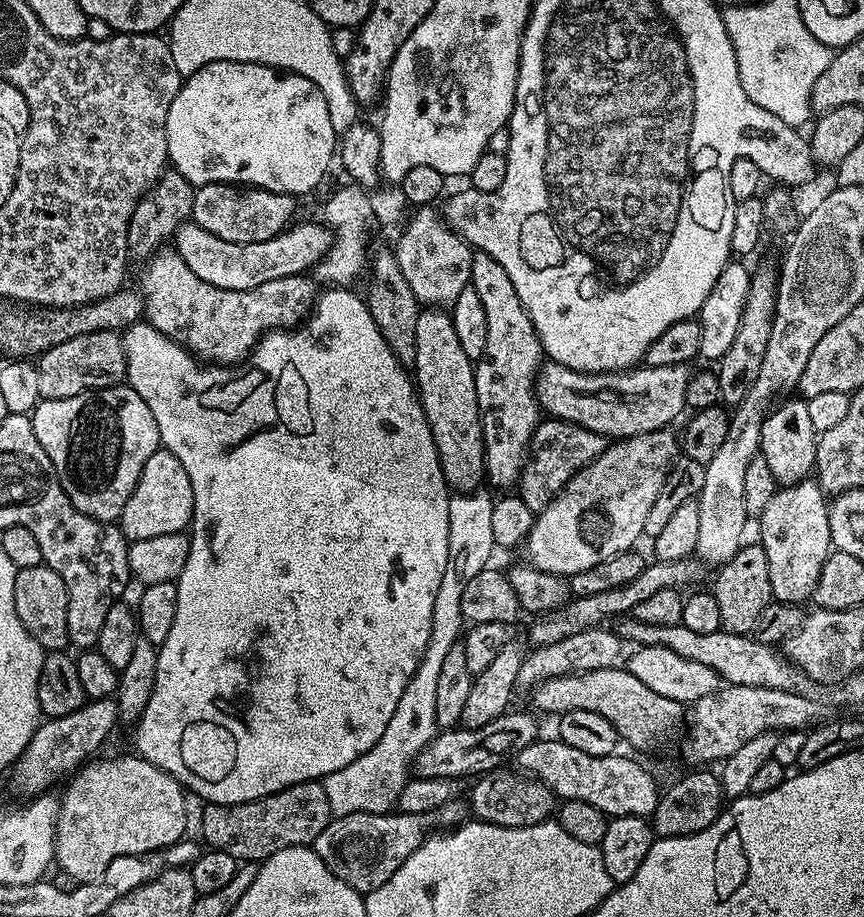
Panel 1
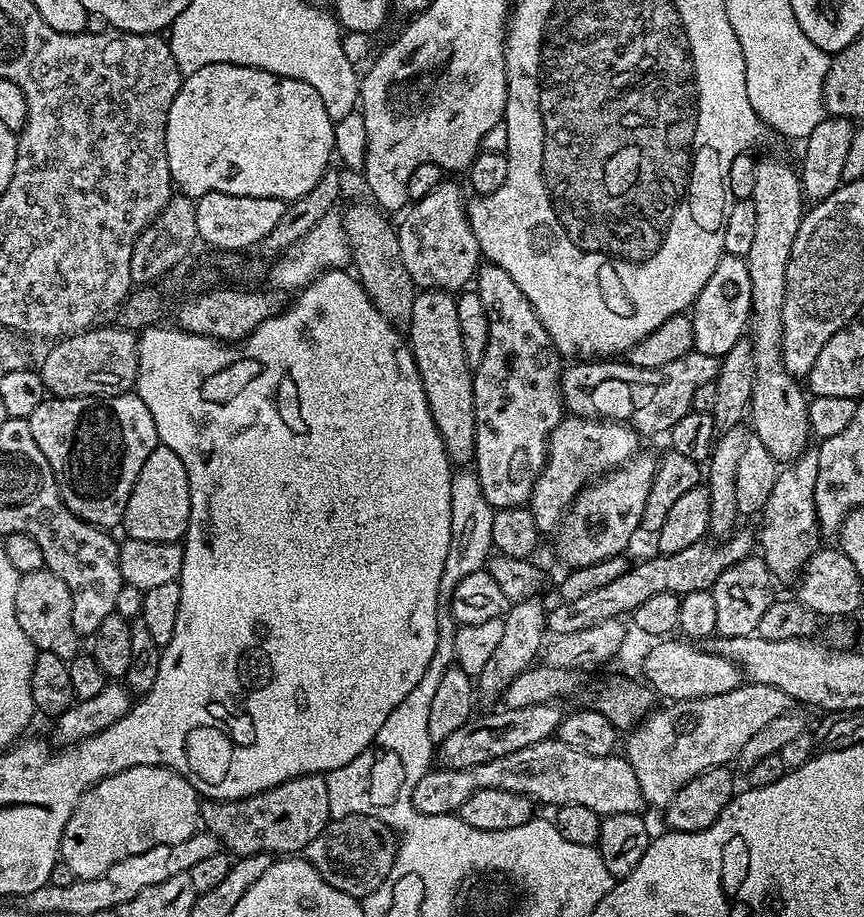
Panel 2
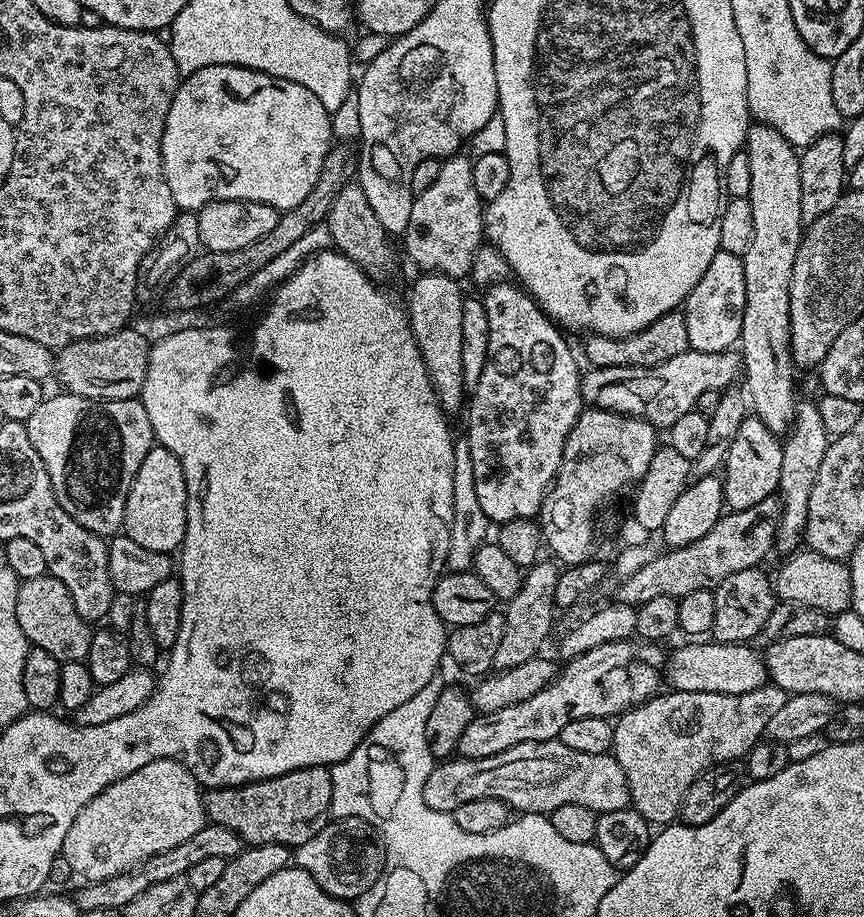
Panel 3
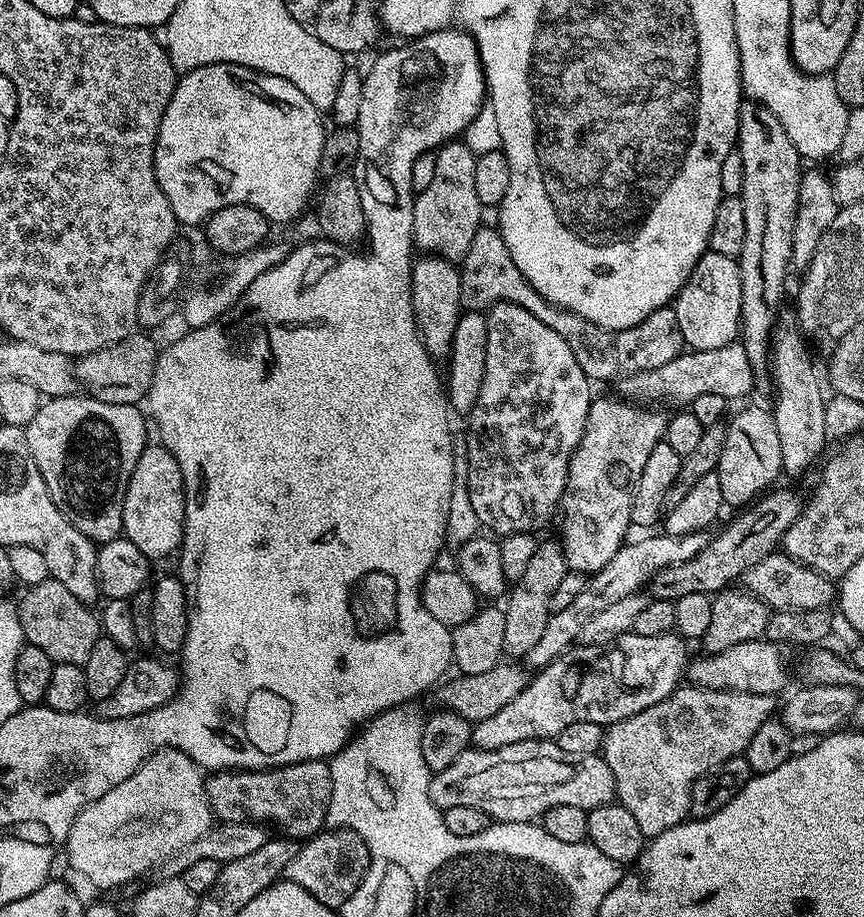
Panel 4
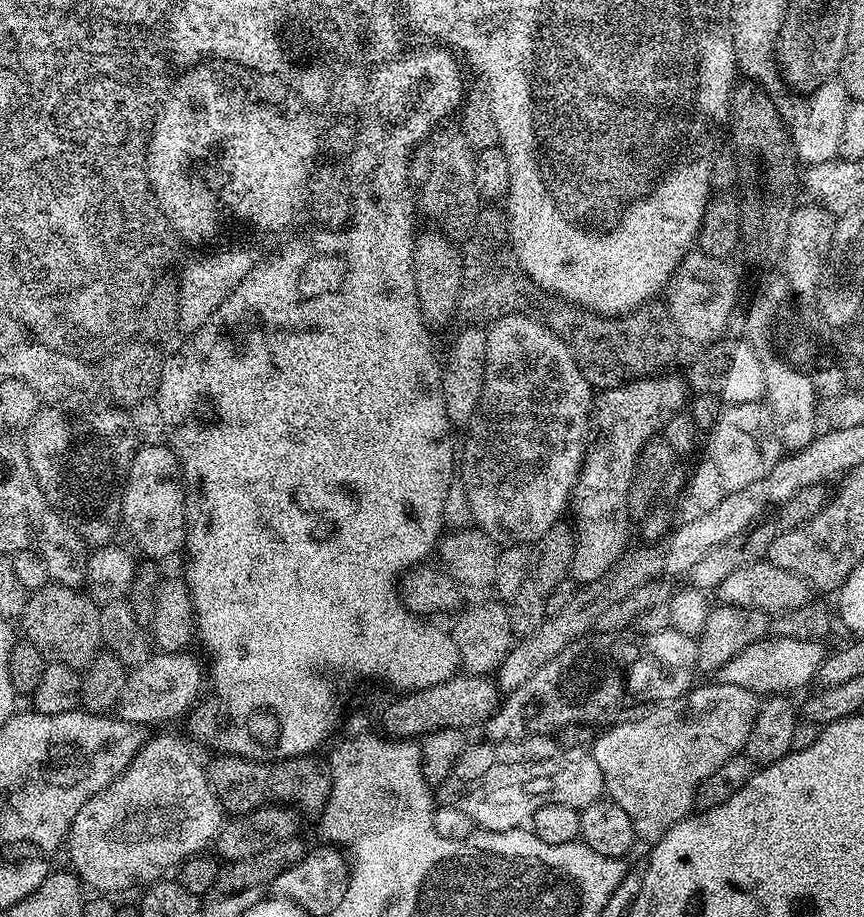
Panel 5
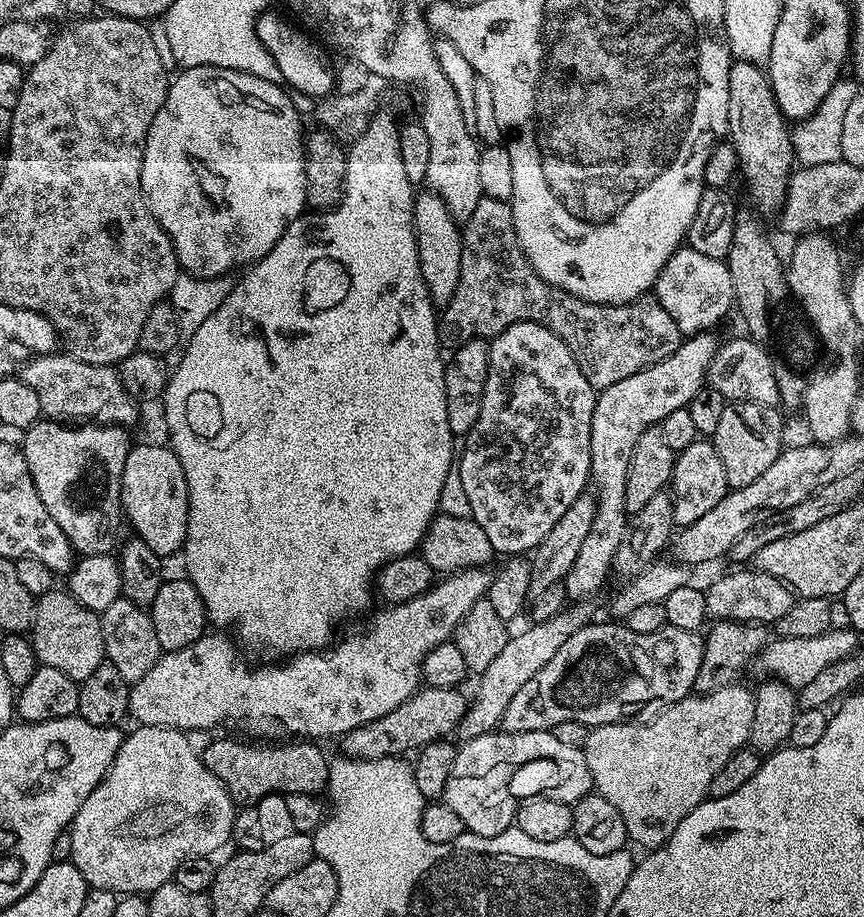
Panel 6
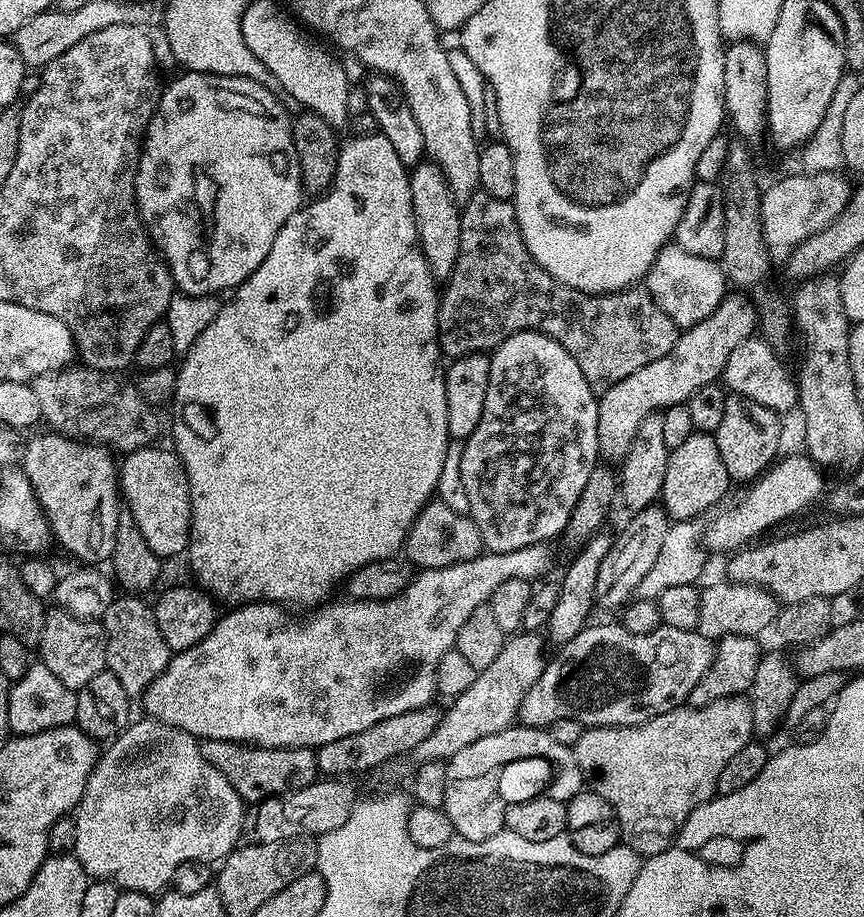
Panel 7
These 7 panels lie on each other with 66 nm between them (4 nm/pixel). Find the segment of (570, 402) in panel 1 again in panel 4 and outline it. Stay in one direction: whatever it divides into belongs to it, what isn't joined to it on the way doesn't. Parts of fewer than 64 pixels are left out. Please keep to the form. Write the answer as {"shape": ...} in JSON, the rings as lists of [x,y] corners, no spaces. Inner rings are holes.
{"shape":[[[733,342],[726,346],[718,346],[718,350],[702,350],[694,352],[685,350],[674,362],[666,362],[666,366],[658,366],[658,370],[646,370],[633,376],[625,376],[619,381],[619,395],[645,406],[659,405],[659,400],[672,406],[690,406],[694,398],[702,394],[722,394],[729,402],[736,402],[752,388],[754,373],[750,366],[750,358],[746,358],[743,343]]]}

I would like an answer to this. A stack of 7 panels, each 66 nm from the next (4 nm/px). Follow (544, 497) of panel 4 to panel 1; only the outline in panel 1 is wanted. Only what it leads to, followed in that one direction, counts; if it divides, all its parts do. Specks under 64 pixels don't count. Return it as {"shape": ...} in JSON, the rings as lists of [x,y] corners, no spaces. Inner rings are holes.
{"shape":[[[476,250],[470,266],[471,288],[478,290],[486,309],[486,350],[475,361],[476,393],[482,422],[484,443],[484,474],[487,483],[500,490],[512,490],[519,485],[530,455],[532,436],[542,419],[542,409],[536,400],[536,376],[545,359],[544,347],[536,333],[534,322],[510,282],[510,274],[490,254]]]}

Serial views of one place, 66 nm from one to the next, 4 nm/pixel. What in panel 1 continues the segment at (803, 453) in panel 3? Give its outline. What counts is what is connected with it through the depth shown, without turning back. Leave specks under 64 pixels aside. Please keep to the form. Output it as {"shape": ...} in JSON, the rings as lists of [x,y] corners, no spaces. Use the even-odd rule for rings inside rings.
{"shape":[[[807,478],[796,484],[777,487],[774,498],[770,498],[766,510],[762,510],[762,514],[758,517],[758,524],[760,524],[758,543],[766,550],[766,562],[770,562],[770,586],[773,597],[779,603],[803,605],[804,600],[813,599],[822,566],[832,548],[829,507],[826,494],[820,488],[820,481],[815,478]]]}

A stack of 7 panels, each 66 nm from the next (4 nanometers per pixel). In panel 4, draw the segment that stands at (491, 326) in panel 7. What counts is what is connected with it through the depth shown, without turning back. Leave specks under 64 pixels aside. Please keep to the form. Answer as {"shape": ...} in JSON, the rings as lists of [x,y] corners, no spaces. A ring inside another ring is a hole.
{"shape":[[[481,226],[474,234],[474,242],[470,242],[470,250],[466,250],[463,260],[459,261],[460,269],[460,302],[467,311],[484,312],[493,308],[500,300],[509,300],[511,304],[522,306],[522,310],[530,310],[538,322],[550,326],[566,346],[570,346],[570,354],[582,366],[589,381],[613,380],[619,382],[625,376],[633,376],[646,370],[658,370],[658,366],[666,366],[666,362],[674,362],[686,345],[682,338],[682,330],[678,328],[678,314],[675,307],[669,306],[654,310],[638,322],[638,326],[630,326],[622,330],[603,328],[578,314],[557,304],[549,304],[548,299],[514,266],[514,258],[510,258],[510,250],[506,250],[504,234],[499,227]]]}

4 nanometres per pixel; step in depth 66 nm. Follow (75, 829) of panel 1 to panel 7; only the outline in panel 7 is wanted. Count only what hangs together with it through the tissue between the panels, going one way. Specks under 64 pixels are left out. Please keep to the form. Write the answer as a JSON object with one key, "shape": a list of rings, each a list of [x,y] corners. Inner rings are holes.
{"shape":[[[140,718],[105,748],[99,753],[80,805],[74,809],[74,855],[92,880],[109,880],[125,892],[156,894],[171,885],[174,870],[182,862],[220,862],[241,843],[246,801],[213,764],[202,758],[197,737],[154,719]]]}

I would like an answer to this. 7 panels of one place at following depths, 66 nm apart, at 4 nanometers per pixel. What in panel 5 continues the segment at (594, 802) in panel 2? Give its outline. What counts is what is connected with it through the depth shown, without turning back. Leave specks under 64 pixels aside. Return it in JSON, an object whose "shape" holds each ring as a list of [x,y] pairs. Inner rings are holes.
{"shape":[[[527,736],[525,740],[498,740],[465,747],[450,770],[450,778],[438,786],[440,804],[455,806],[470,814],[473,825],[486,832],[505,832],[527,825],[539,808],[547,804],[565,804],[574,809],[590,806],[605,795],[602,770],[583,748],[564,748],[548,736]]]}

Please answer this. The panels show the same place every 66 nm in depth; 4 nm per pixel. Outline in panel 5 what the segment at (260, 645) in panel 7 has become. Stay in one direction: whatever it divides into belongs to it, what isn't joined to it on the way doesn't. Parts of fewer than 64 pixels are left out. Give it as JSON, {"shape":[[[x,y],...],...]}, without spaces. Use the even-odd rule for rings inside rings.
{"shape":[[[188,650],[182,652],[157,651],[149,656],[146,662],[142,662],[136,668],[131,669],[126,678],[126,687],[122,690],[122,698],[114,710],[115,715],[126,722],[141,726],[164,724],[167,720],[178,719],[179,716],[181,718],[187,717],[197,707],[198,701],[201,699],[202,693],[206,688],[205,665],[202,663],[202,660],[200,664],[199,658],[191,656],[192,654]]]}

